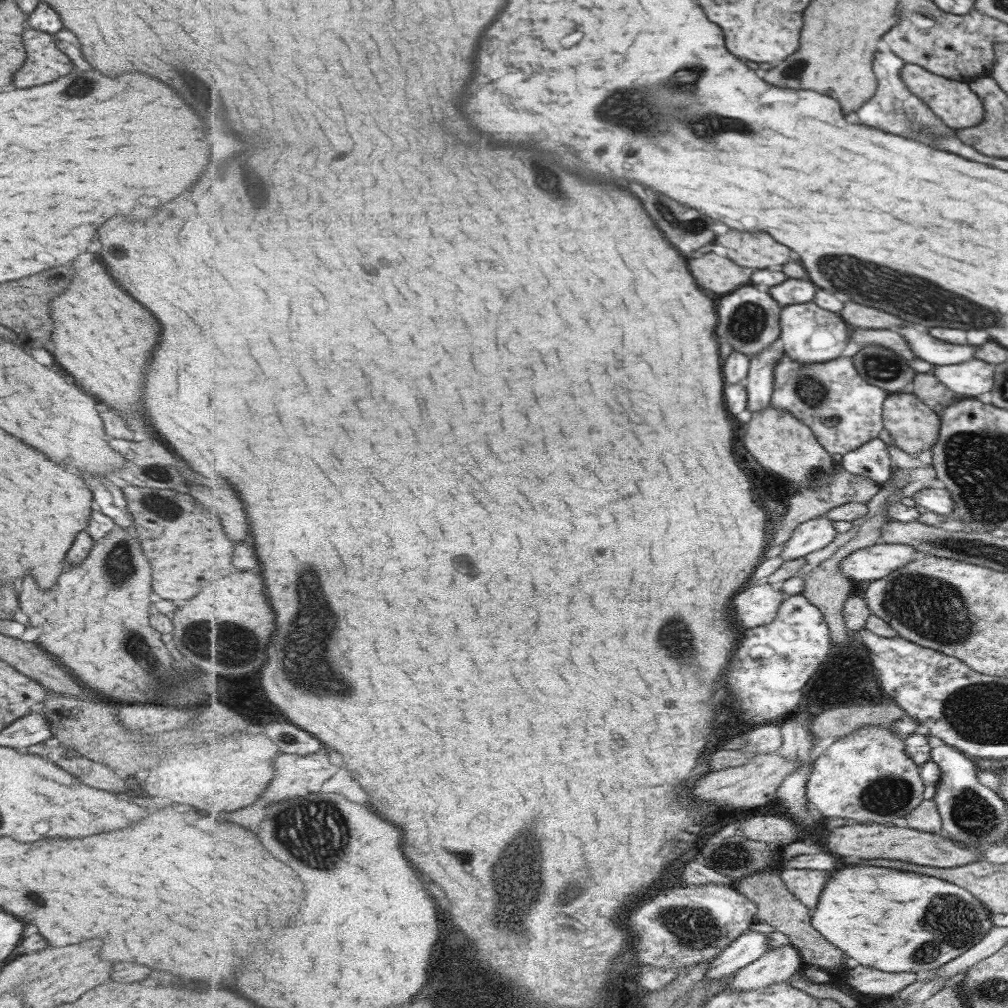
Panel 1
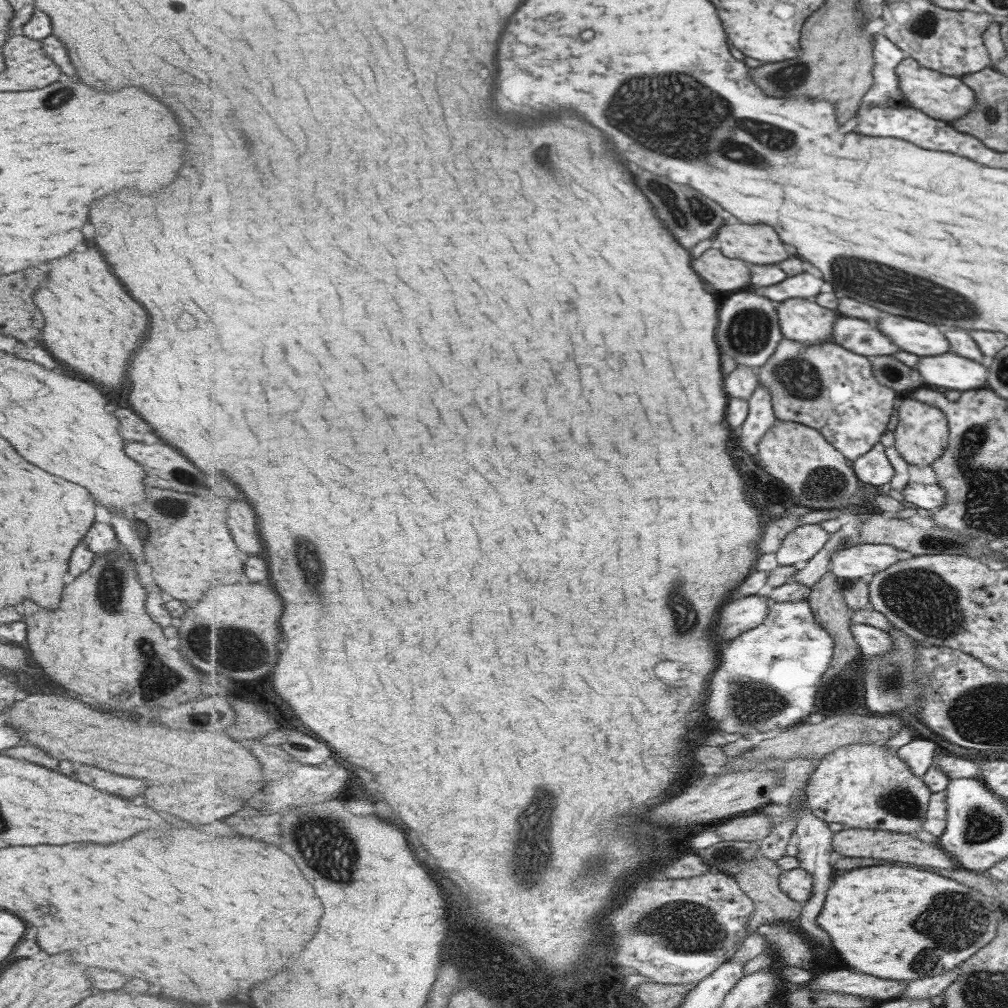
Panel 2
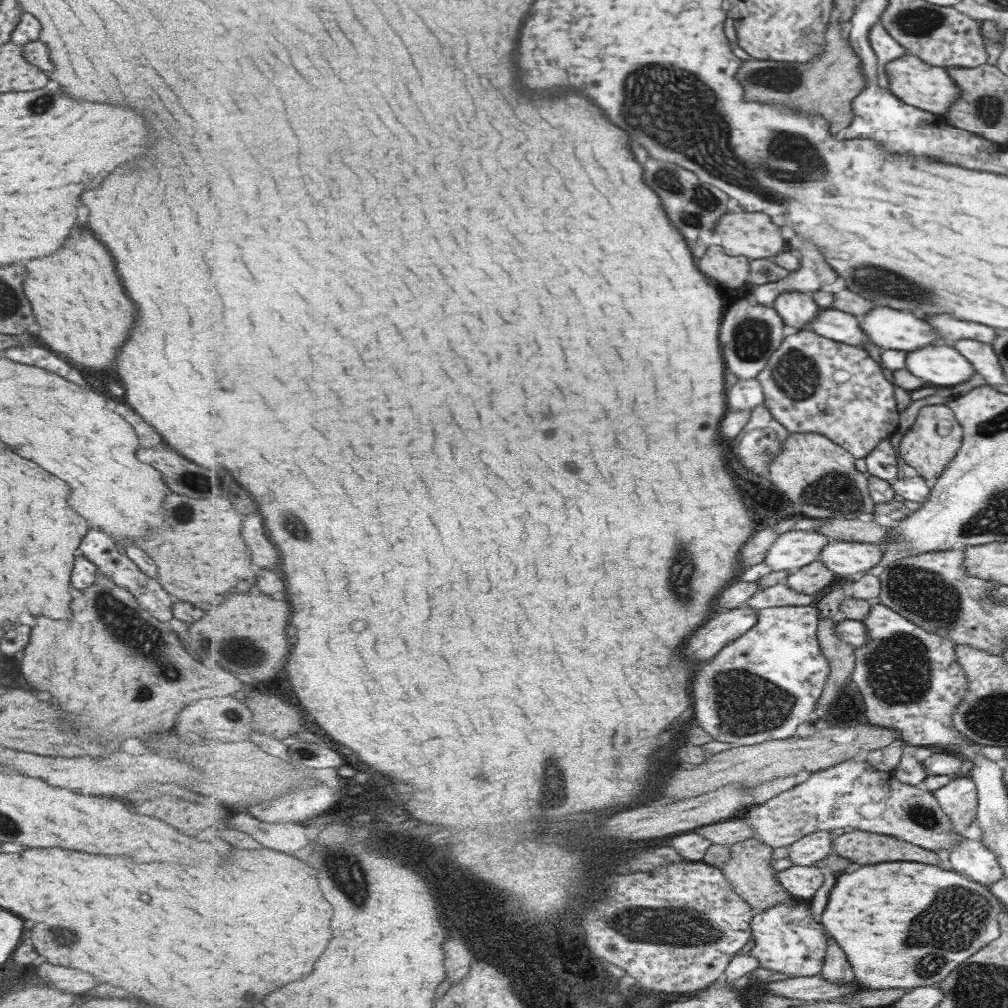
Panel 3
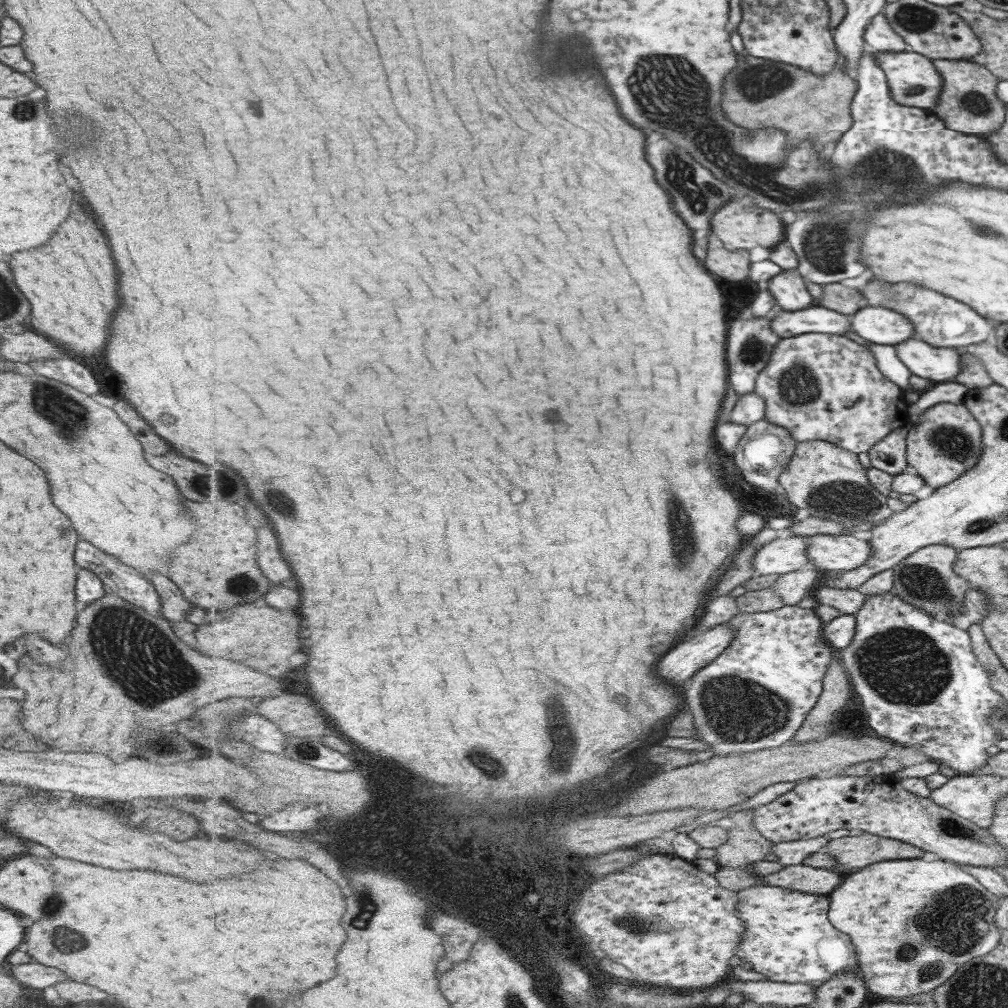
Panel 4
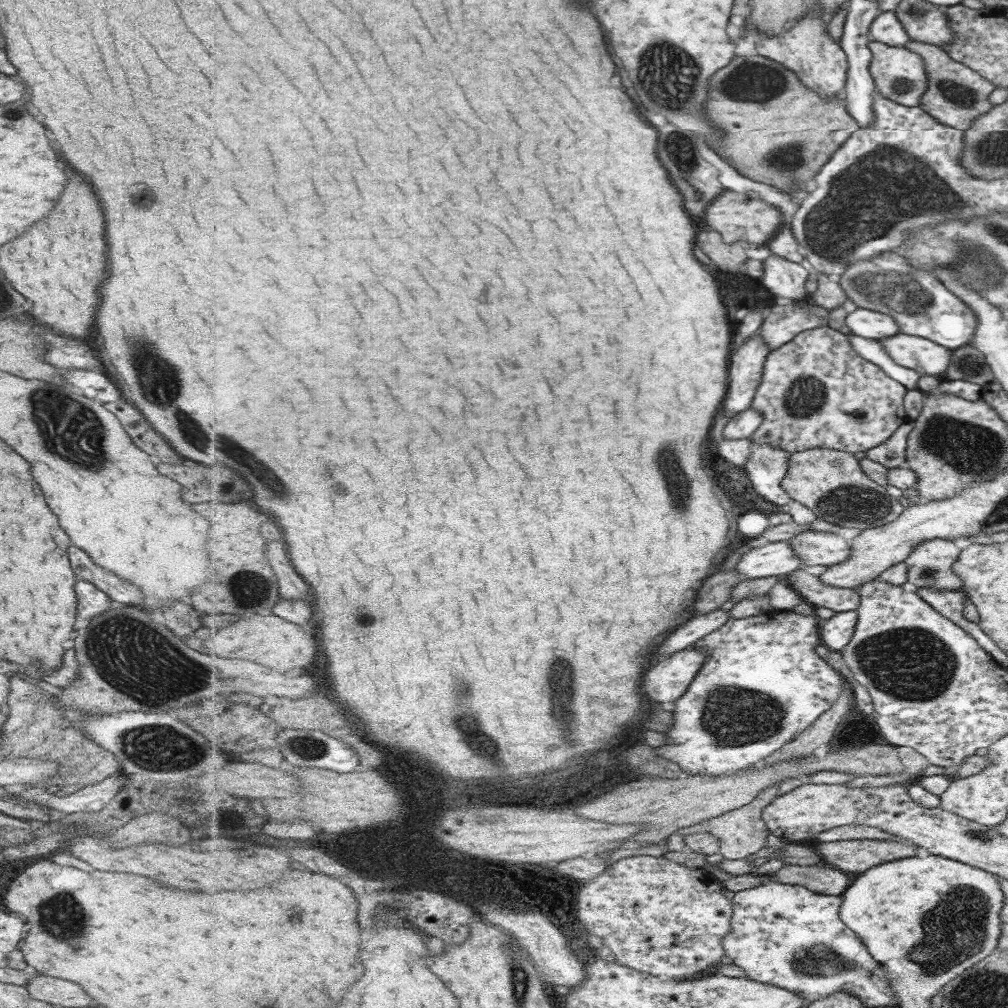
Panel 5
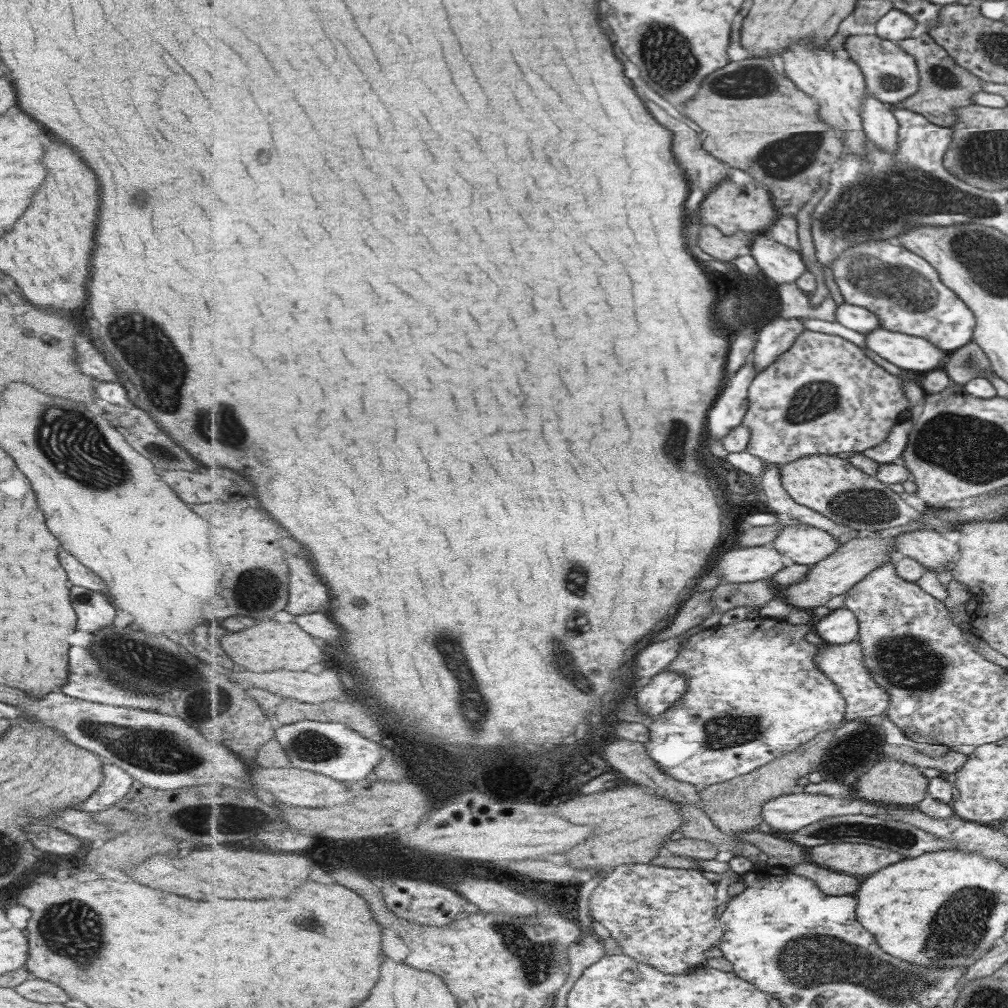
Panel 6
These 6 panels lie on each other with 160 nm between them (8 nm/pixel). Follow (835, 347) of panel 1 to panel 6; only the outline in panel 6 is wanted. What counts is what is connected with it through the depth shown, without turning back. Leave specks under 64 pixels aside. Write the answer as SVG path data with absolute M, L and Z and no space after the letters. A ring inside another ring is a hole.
M768 233L753 236L752 255L762 272L779 286L796 283L809 270L801 252L776 241Z

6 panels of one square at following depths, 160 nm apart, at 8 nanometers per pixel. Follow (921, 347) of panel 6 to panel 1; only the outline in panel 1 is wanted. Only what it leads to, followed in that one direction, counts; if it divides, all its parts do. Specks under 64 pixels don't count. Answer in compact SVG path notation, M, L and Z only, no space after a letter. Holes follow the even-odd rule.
M975 356L951 366L935 366L931 375L961 398L976 399L993 386L993 368Z

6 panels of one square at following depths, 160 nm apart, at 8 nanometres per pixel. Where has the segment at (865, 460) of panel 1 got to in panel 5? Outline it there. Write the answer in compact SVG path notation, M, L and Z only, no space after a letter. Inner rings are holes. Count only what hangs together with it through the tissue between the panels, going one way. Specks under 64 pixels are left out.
M911 423L901 424L885 442L868 450L866 457L882 464L886 469L907 469L904 452L906 449L906 438L912 428Z

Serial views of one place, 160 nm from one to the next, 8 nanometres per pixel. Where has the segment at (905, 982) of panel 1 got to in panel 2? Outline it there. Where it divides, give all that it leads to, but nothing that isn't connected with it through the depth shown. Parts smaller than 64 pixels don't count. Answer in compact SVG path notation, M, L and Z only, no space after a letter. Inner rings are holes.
M835 970L827 974L818 975L811 982L800 986L819 992L840 992L853 994L879 1001L897 998L906 988L905 982L881 979L867 974L857 974L849 970Z

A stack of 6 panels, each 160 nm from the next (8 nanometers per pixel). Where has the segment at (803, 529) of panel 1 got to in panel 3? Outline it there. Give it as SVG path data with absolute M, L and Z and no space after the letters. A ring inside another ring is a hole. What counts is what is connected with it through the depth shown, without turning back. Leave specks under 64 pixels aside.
M817 530L786 531L771 545L765 561L774 571L803 568L820 558L828 542Z

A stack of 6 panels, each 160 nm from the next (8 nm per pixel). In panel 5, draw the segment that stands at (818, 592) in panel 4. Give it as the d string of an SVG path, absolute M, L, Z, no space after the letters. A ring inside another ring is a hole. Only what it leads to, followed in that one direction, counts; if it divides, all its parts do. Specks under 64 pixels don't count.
M797 569L788 574L790 584L813 607L823 606L840 613L857 611L861 604L861 595L855 588L837 588L825 584L820 576L808 574L805 570Z

